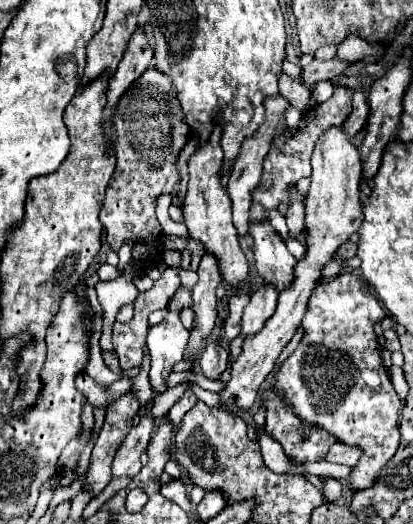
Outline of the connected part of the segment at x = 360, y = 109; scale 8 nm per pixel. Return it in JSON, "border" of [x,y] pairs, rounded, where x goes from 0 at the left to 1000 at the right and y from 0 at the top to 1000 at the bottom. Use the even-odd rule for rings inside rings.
{"border":[[[877,168],[857,172],[857,183],[852,183],[852,214],[843,221],[843,229],[828,237],[843,252],[843,260],[857,260],[891,229],[891,214],[896,214],[896,202],[891,202],[891,187],[886,187],[886,176]]]}

